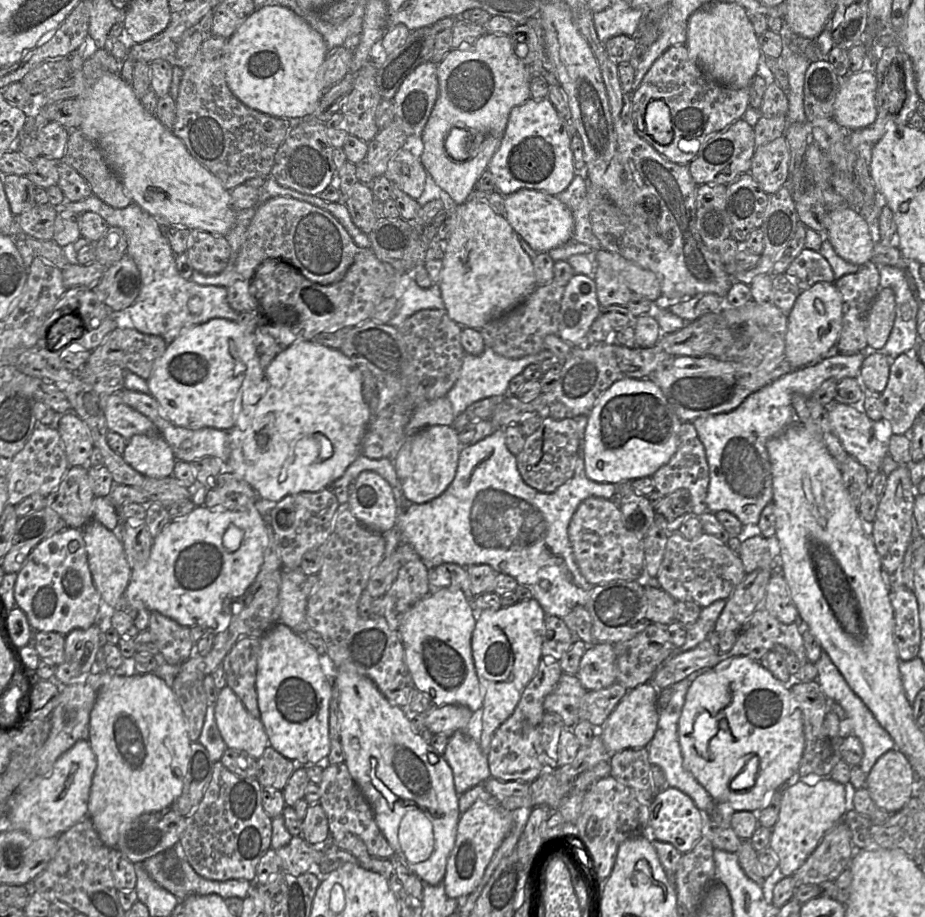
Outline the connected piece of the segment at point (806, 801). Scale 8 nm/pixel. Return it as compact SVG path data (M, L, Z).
M823 778L812 786L800 780L783 790L778 819L771 829L769 843L769 847L773 850L778 860L780 874L785 877L792 876L817 848L823 836L842 821L847 812L845 792L844 785L833 781L831 778Z

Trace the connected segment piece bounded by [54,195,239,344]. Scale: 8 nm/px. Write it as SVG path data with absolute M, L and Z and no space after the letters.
M91 195L78 202L65 201L61 206L54 206L60 212L63 209L82 214L84 212L95 212L99 214L109 227L121 228L126 236L127 249L126 254L135 262L140 271L141 288L139 295L132 306L123 312L123 325L132 325L134 328L144 334L158 335L164 338L167 344L178 337L180 331L185 327L191 327L203 324L214 318L228 319L236 321L239 313L234 311L227 301L227 289L221 286L203 286L195 283L191 279L184 279L176 267L176 254L171 249L166 236L161 232L160 225L155 218L143 210L135 203L131 203L125 208L113 208L103 202L95 195Z

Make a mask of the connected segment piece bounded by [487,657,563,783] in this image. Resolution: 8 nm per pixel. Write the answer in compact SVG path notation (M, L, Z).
M541 658L537 672L523 691L514 712L493 735L487 755L491 777L505 782L531 783L545 771L536 750L537 728L545 714L544 700L555 689L562 673L557 660Z

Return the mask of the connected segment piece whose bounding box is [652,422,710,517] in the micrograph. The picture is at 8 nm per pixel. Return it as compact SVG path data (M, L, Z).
M683 422L679 432L679 443L670 460L660 467L652 479L656 491L667 496L678 489L686 489L692 496L692 515L700 516L707 511L706 496L709 486L709 466L706 452L698 433L691 422Z

